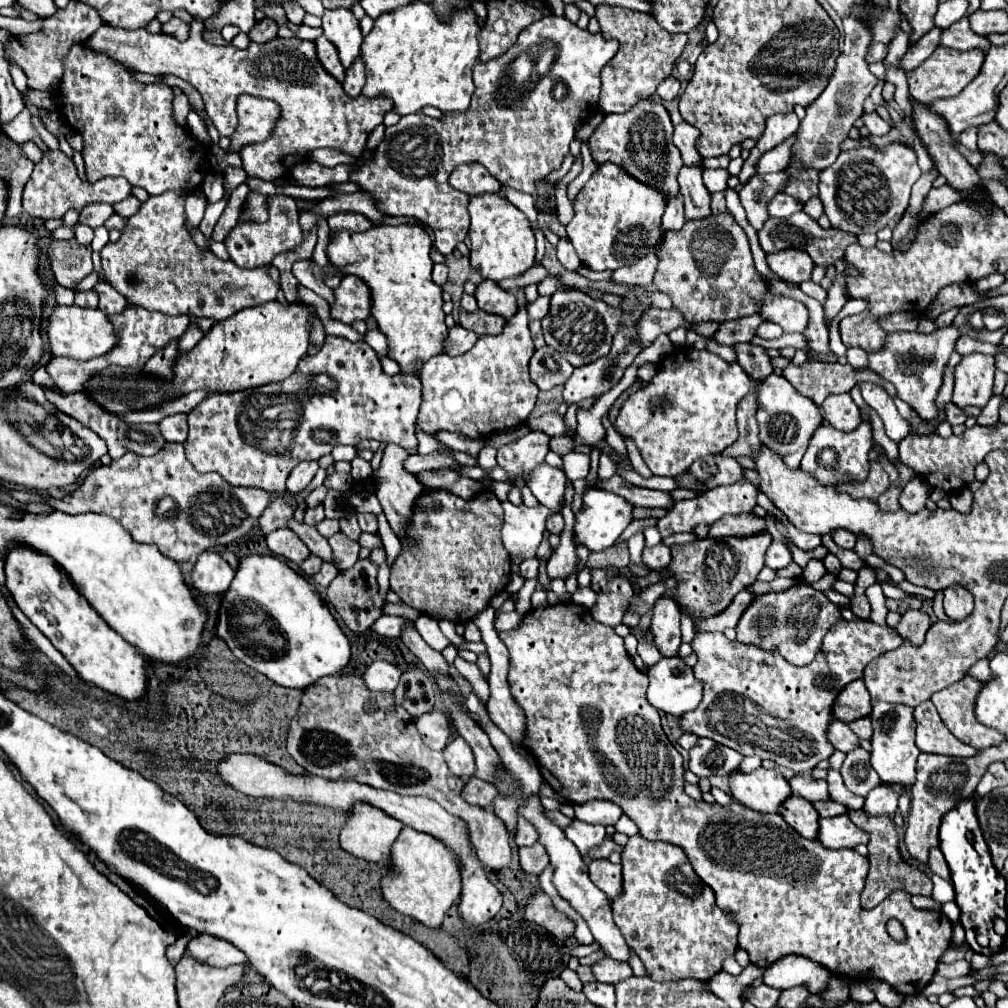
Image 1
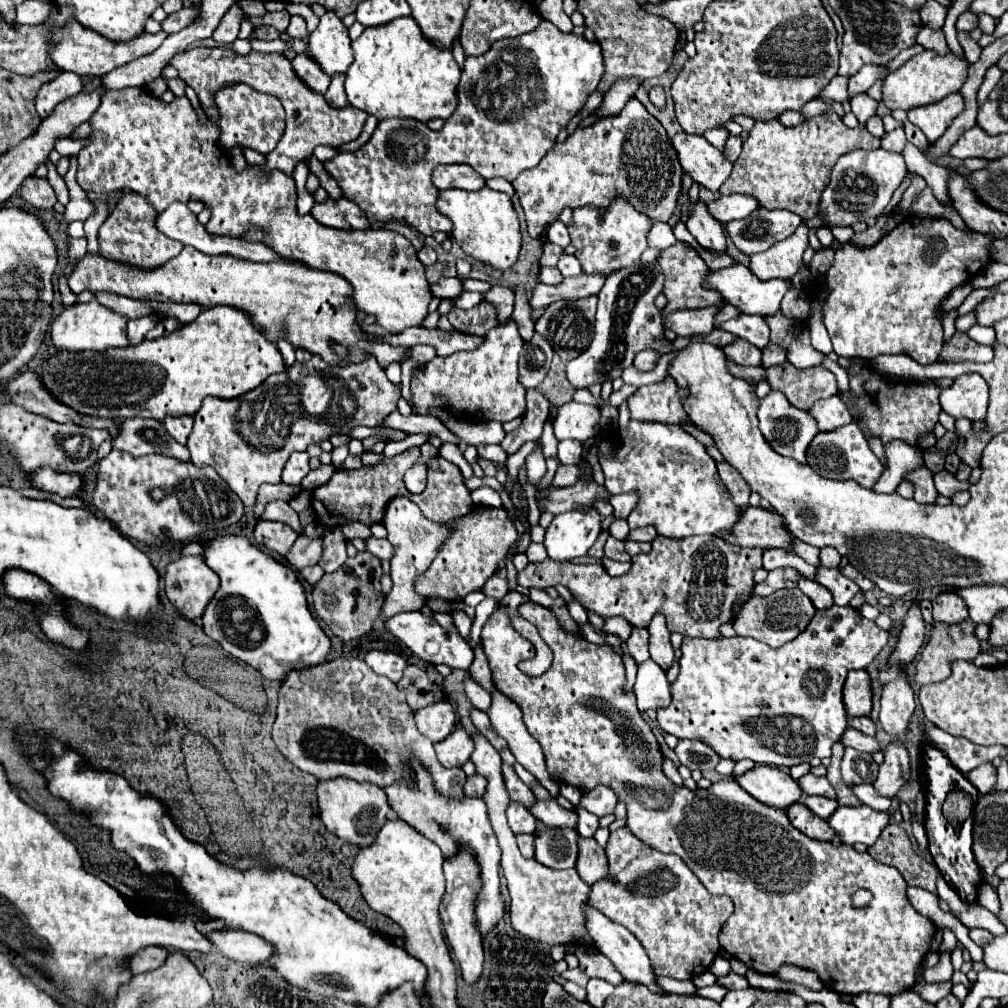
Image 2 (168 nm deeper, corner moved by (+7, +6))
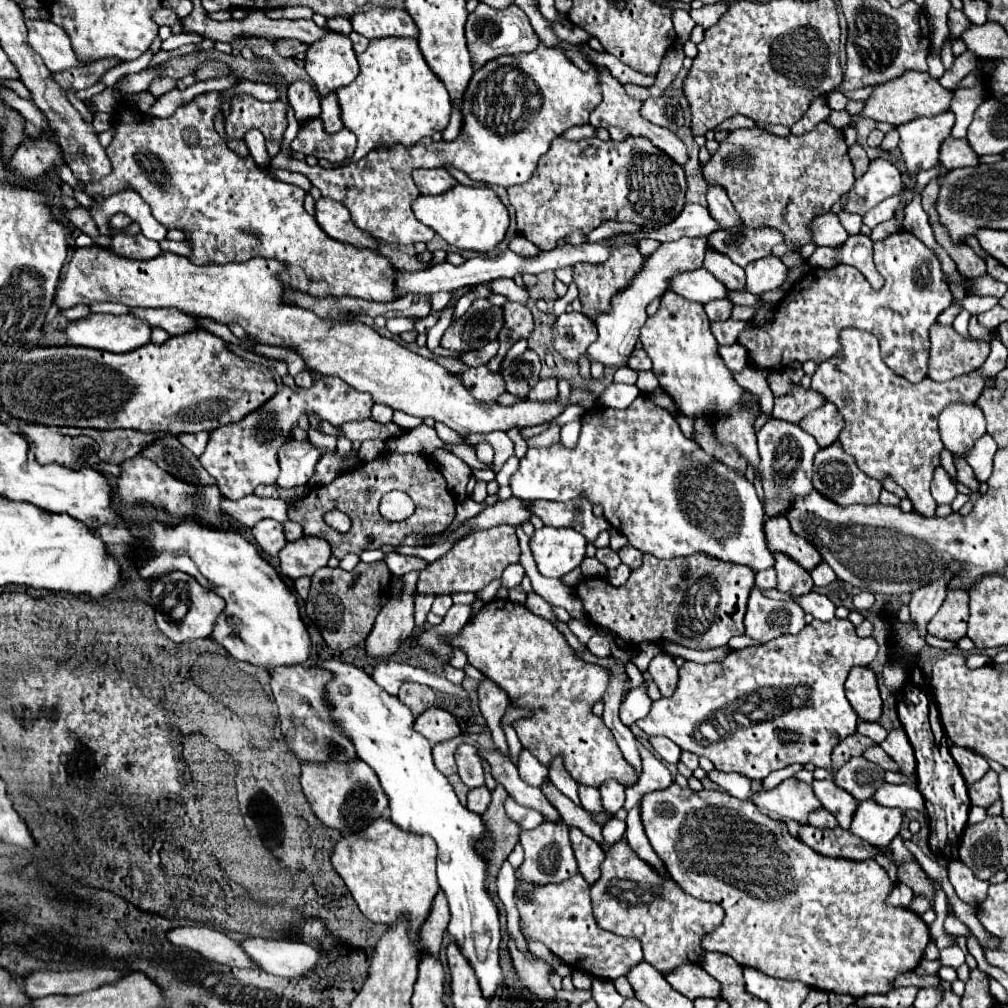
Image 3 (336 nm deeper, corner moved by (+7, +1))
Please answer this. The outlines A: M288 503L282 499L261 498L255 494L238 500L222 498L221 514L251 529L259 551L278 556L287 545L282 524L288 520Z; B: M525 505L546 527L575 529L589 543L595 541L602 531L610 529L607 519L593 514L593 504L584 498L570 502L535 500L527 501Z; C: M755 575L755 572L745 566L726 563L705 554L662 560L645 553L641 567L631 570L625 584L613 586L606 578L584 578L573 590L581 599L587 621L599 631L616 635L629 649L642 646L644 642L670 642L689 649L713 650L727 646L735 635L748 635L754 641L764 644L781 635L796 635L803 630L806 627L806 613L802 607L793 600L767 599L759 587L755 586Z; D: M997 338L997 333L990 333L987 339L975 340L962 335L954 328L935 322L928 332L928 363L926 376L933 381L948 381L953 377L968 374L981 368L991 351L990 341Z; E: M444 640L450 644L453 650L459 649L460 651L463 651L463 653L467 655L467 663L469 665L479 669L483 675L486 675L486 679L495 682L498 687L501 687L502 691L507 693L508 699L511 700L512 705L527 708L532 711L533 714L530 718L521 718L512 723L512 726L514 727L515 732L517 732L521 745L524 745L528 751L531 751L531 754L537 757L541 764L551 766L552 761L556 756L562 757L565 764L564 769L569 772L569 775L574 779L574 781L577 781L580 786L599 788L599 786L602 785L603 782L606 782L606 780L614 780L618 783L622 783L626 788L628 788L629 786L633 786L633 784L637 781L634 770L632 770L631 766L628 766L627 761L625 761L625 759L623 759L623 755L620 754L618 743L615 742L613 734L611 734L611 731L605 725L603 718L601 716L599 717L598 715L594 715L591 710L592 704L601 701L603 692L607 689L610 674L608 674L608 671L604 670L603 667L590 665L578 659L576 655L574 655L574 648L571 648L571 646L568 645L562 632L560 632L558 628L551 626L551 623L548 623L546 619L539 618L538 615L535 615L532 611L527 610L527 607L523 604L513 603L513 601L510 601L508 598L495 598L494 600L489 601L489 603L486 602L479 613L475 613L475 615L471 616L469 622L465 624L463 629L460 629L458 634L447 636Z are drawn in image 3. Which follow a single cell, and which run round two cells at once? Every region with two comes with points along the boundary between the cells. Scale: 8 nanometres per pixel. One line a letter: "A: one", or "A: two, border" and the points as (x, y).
A: two, border (281, 524), (277, 520), (268, 517), (260, 520), (251, 529)
B: one
C: two, border (754, 586), (747, 595), (743, 615), (744, 634)
D: one
E: one

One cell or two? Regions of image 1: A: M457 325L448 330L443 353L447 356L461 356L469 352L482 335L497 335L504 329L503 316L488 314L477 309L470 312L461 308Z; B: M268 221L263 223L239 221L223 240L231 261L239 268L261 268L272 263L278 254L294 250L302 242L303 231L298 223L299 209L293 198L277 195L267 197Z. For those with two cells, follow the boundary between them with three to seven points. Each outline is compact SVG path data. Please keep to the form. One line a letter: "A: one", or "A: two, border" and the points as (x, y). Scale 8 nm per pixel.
A: two, border (457, 325), (470, 329), (478, 337)
B: one

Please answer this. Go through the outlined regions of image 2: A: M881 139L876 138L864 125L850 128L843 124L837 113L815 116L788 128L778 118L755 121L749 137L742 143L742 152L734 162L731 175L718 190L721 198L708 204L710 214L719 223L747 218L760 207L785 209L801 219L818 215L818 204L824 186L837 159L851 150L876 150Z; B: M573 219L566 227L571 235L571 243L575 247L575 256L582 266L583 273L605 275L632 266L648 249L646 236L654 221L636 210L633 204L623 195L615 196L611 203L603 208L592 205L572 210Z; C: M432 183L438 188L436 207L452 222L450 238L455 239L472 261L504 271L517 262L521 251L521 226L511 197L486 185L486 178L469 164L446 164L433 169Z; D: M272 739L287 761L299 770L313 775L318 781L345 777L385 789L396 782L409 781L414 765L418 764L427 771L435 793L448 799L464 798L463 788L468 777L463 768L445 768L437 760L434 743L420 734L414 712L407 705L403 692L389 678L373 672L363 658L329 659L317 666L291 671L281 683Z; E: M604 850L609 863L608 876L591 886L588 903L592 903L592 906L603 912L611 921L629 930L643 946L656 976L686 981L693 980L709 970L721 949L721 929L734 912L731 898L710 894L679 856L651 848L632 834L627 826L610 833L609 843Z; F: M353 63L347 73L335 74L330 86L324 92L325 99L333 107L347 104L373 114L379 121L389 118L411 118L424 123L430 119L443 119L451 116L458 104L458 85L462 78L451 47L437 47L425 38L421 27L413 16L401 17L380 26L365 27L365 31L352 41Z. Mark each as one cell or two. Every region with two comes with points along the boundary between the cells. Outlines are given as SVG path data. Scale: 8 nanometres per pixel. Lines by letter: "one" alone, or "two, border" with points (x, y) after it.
A: two, border (722, 195), (733, 192), (749, 193), (758, 200), (760, 206)
B: one
C: two, border (486, 185), (476, 190), (458, 187), (440, 190)
D: one
E: one
F: two, border (346, 73), (343, 86), (348, 103)

